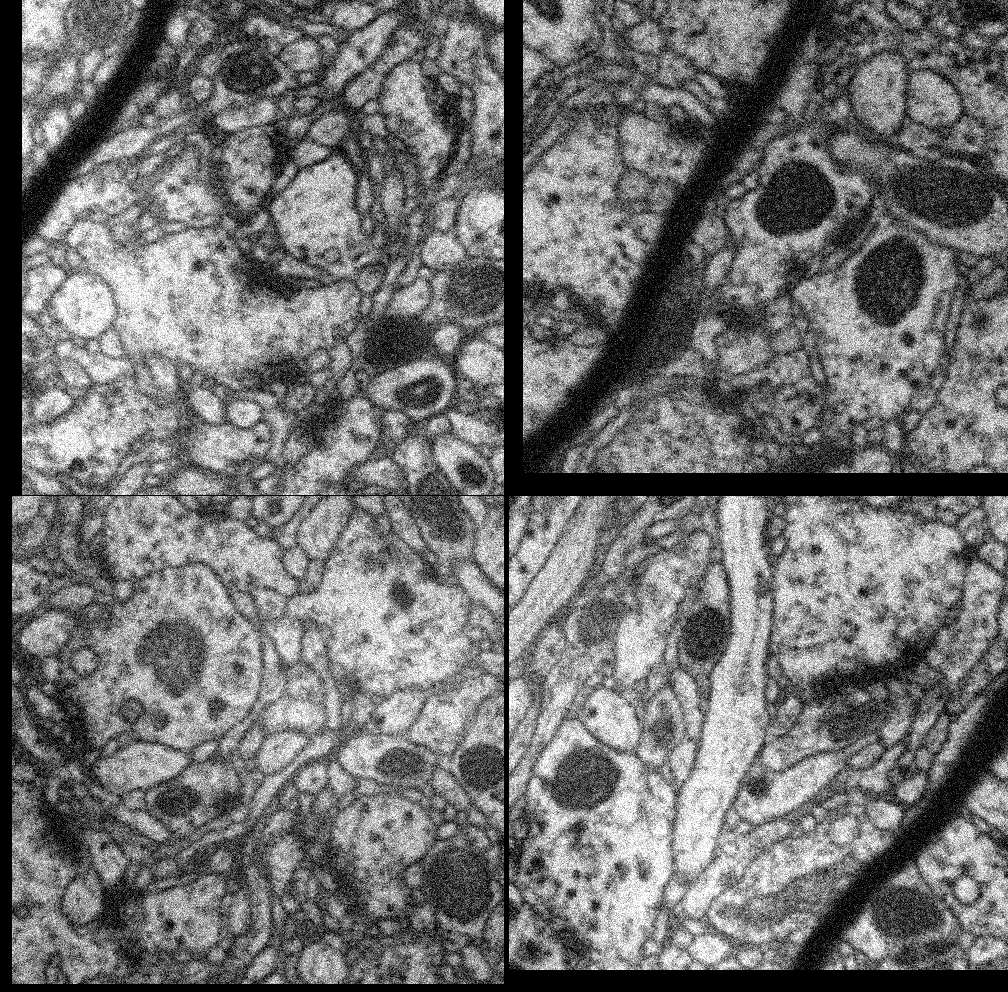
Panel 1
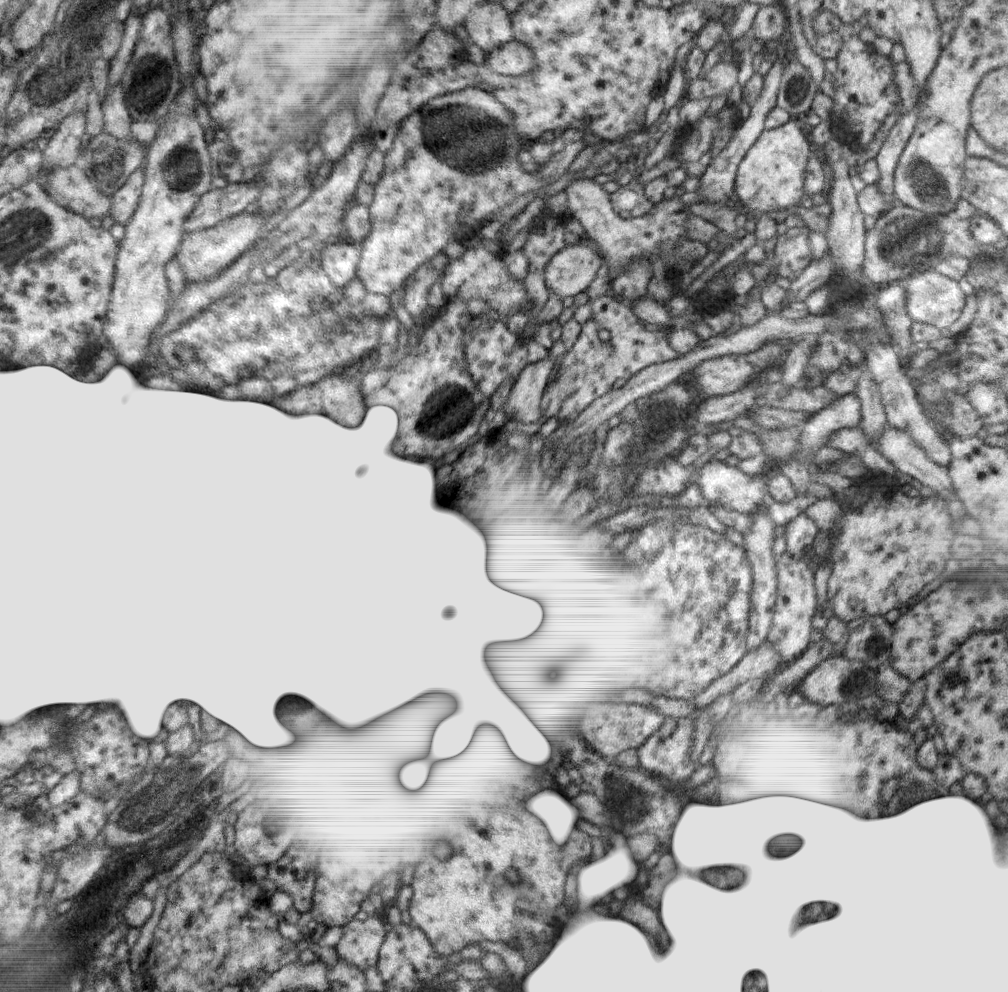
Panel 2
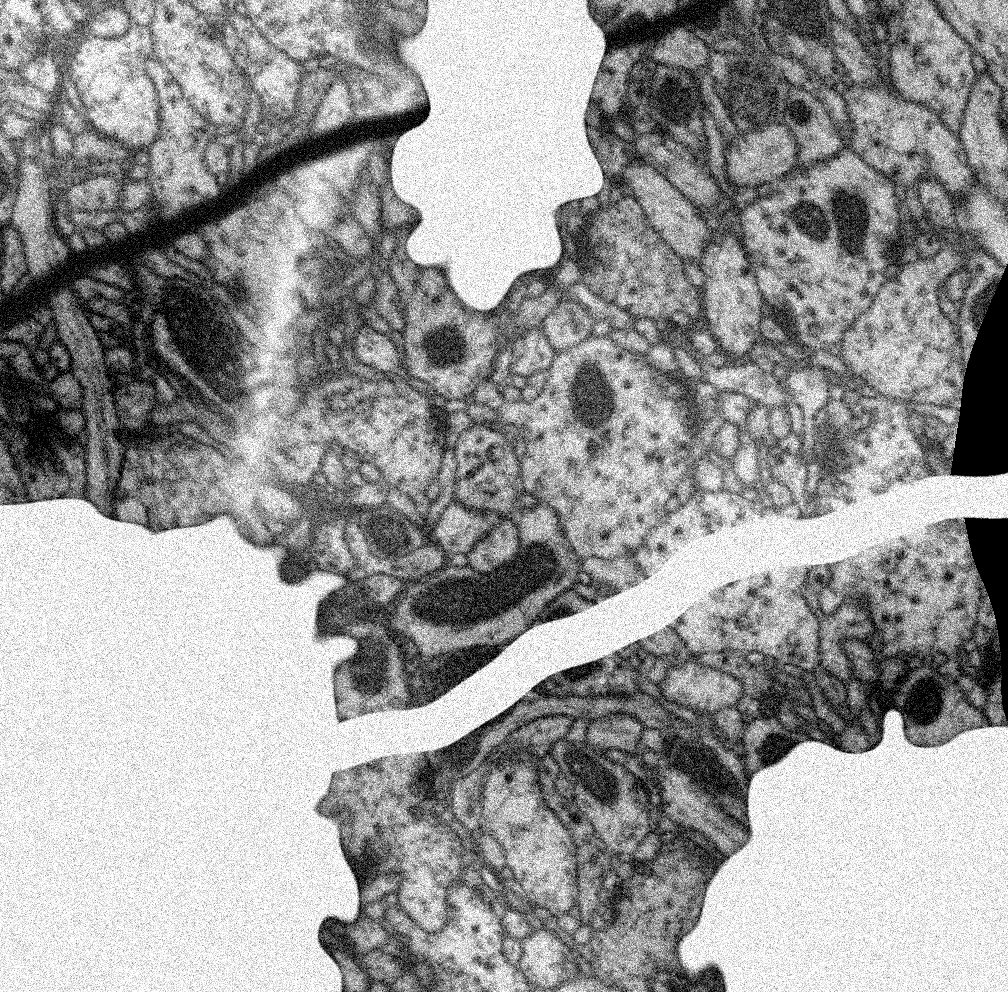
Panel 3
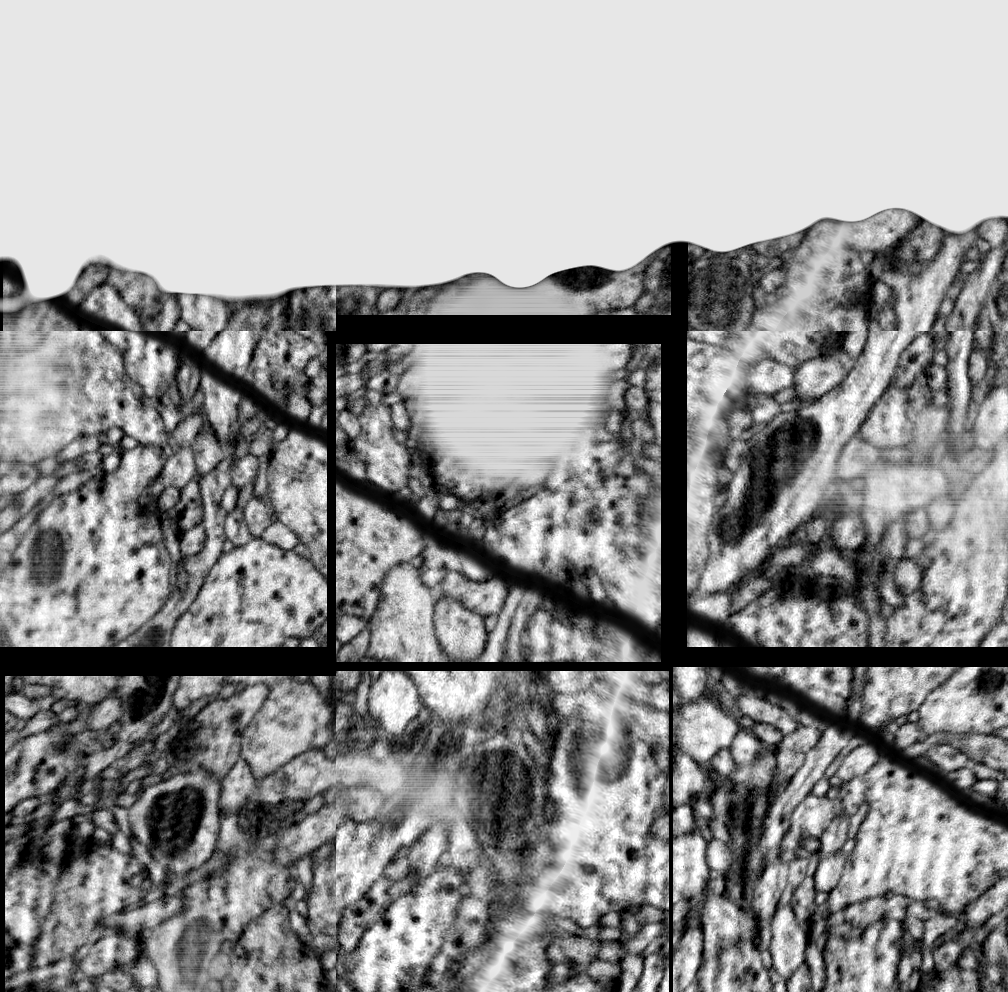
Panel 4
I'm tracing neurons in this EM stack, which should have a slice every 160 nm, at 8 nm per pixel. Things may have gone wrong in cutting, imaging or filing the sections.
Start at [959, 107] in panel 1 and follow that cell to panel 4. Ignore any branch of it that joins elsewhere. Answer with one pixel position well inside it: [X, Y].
[482, 598]

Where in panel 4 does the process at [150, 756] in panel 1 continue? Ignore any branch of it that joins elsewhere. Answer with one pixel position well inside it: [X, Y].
[607, 815]

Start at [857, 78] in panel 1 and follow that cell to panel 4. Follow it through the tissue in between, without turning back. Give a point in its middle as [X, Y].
[463, 634]

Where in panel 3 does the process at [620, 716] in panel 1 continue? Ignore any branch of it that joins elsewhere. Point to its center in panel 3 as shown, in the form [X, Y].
[765, 156]

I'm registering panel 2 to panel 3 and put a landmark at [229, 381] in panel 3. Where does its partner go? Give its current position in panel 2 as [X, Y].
[636, 460]

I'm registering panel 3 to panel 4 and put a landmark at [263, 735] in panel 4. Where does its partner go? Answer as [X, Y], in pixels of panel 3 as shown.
[721, 693]

